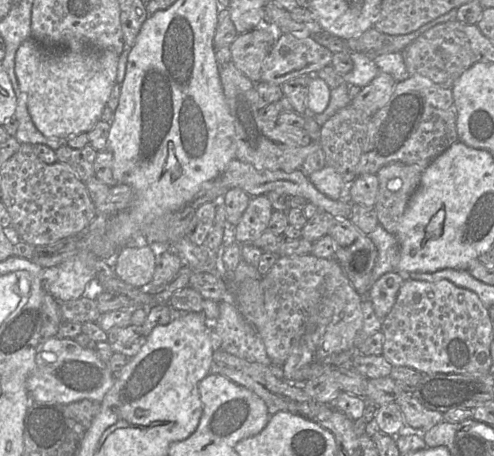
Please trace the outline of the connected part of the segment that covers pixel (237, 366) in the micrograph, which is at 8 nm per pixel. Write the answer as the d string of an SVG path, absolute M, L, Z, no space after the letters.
M223 350L214 351L210 373L225 376L233 383L259 396L265 402L270 415L278 411L298 413L301 410L301 404L315 401L302 388L284 380L280 366L264 366L259 363L248 362Z

